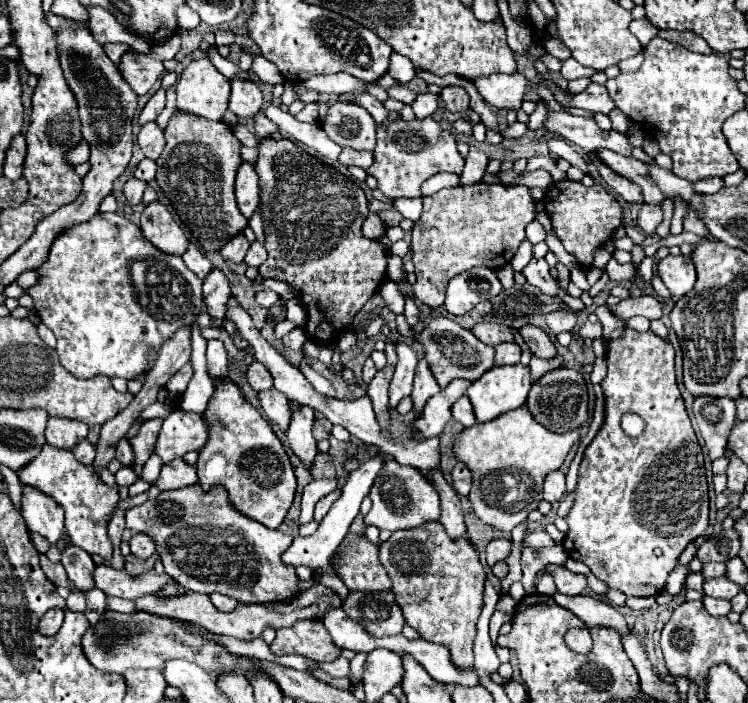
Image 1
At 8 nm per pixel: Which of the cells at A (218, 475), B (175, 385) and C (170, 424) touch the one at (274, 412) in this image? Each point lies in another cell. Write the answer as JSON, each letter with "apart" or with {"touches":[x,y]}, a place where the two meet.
{"A":{"touches":[265,417]},"B":"apart","C":"apart"}

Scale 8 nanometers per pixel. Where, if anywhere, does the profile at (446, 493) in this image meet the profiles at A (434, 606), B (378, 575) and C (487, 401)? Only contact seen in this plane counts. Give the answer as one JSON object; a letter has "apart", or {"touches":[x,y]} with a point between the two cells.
{"A":{"touches":[448,534]},"B":"apart","C":"apart"}

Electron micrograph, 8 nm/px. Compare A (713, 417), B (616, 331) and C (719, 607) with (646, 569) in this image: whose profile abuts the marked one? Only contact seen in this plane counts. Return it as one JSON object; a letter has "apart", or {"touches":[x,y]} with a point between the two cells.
{"A":{"touches":[693,420]},"B":{"touches":[618,338]},"C":"apart"}

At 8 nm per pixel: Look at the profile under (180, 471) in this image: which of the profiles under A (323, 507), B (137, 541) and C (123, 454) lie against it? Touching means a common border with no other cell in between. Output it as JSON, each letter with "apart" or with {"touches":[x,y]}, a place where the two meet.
{"A":"apart","B":"apart","C":"apart"}

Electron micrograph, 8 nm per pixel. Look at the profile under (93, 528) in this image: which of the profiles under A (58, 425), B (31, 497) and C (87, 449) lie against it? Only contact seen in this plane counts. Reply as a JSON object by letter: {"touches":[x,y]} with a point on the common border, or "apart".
{"A":{"touches":[57,446]},"B":{"touches":[51,498]},"C":{"touches":[79,460]}}

